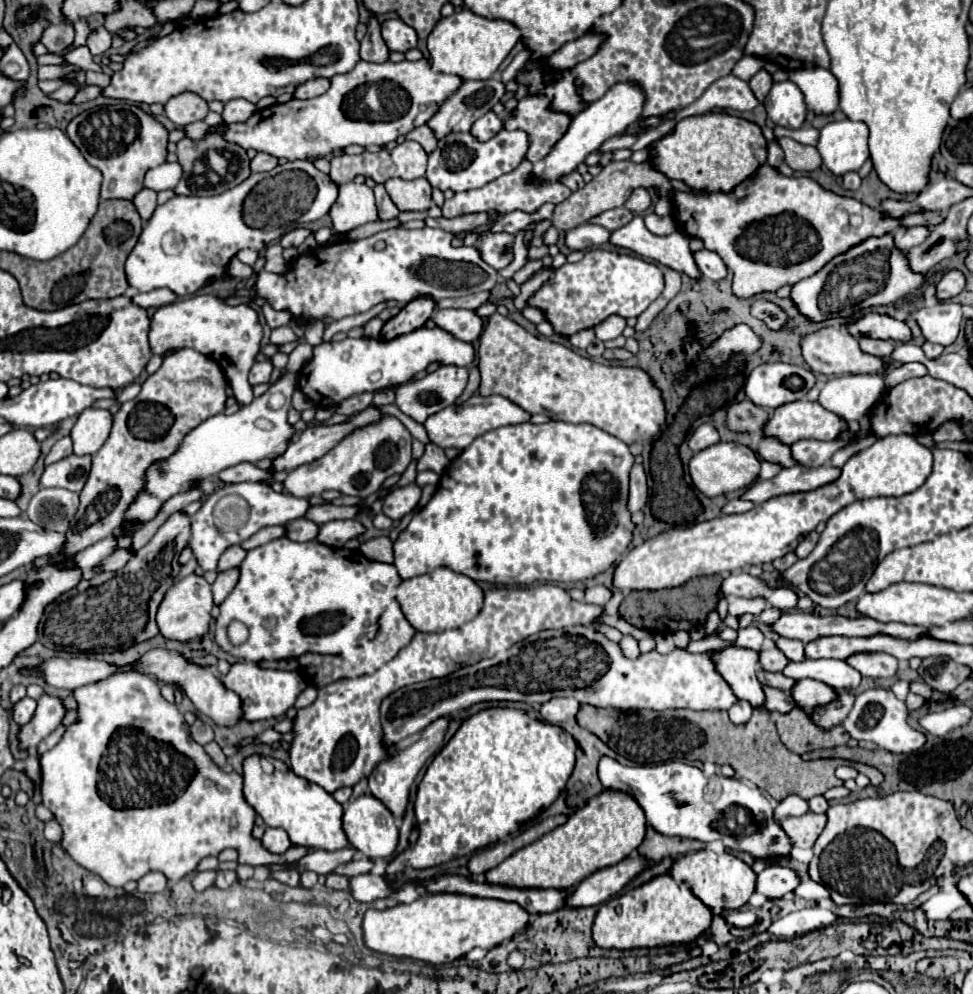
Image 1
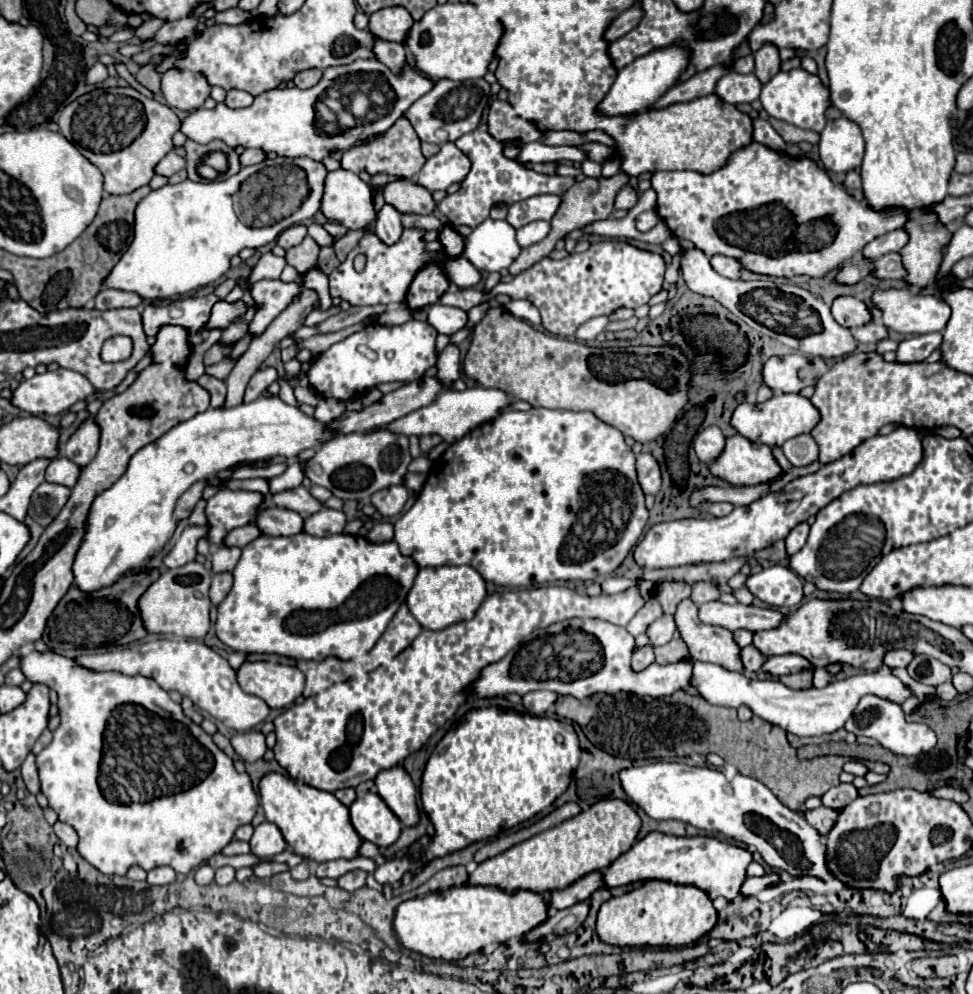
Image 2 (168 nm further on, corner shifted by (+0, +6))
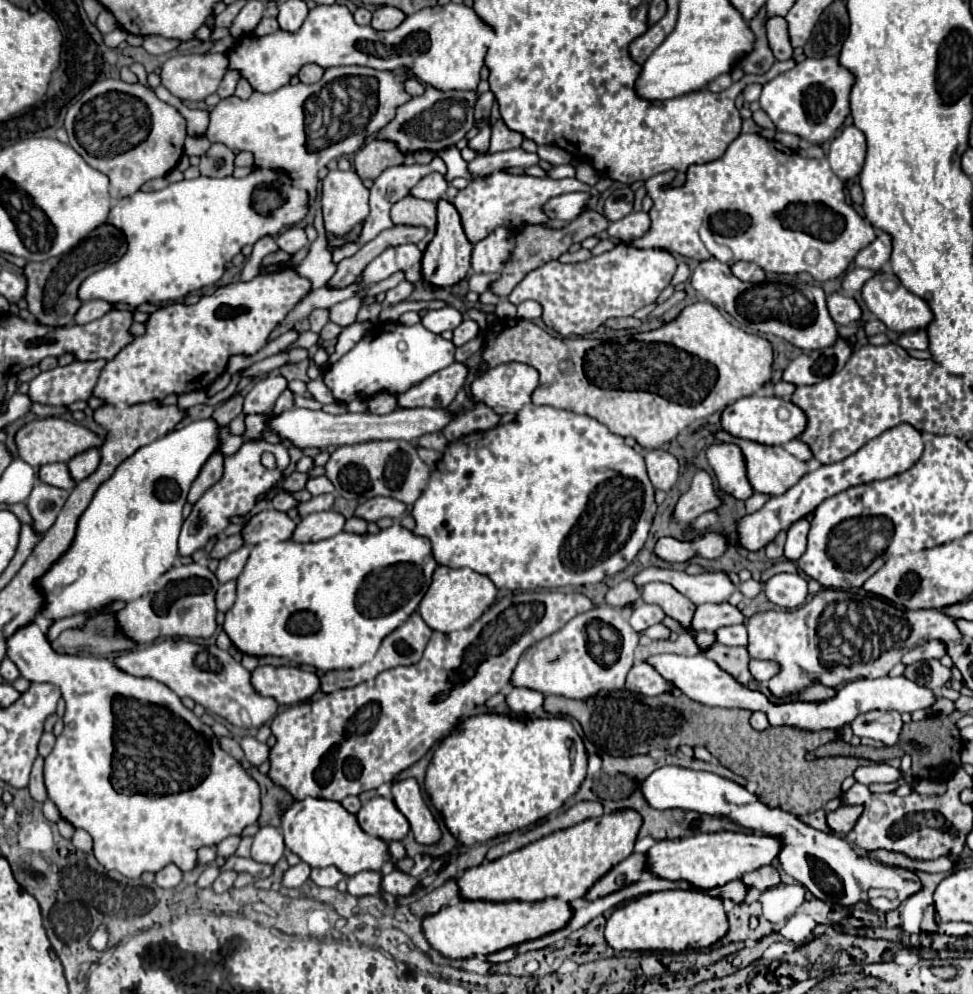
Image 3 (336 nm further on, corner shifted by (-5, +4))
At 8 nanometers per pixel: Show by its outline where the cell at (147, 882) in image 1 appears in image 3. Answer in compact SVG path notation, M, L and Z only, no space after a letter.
M169 864L155 874L155 882L161 888L175 888L181 882L181 878L183 878L183 872L175 864Z

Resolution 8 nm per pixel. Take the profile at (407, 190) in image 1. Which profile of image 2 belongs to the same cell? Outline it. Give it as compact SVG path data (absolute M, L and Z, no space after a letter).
M406 178L388 182L384 186L384 200L392 204L402 214L432 214L434 212L434 200L432 194Z

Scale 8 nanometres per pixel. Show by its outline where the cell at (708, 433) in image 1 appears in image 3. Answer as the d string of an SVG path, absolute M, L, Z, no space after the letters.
M713 444L707 450L707 460L715 472L717 486L721 492L737 500L747 500L753 496L755 490L747 478L745 458L737 444Z

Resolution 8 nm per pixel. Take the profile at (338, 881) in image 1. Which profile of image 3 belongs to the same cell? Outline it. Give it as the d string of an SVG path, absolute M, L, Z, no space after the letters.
M361 872L347 878L347 890L353 896L373 896L381 892L381 872Z

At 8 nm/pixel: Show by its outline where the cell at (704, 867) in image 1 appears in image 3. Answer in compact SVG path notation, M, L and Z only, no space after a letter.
M695 832L685 840L663 840L647 852L647 866L653 874L667 880L687 880L695 888L707 890L723 886L735 878L741 878L749 870L757 870L771 864L783 848L783 840L767 834L747 832Z

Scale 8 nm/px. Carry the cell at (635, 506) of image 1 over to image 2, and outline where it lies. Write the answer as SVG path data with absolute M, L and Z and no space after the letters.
M638 454L636 456L636 472L638 472L638 482L644 490L644 494L656 494L660 490L660 466L652 458L652 454Z

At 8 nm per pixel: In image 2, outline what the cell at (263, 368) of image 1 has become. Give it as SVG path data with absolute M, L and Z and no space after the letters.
M274 368L256 370L254 376L248 382L248 388L246 388L246 394L244 394L244 402L250 402L250 400L258 398L266 390L266 386L272 384L276 378L278 378L278 372Z

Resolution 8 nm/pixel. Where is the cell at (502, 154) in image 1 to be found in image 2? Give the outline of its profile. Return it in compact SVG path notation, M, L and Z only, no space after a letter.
M454 142L442 144L440 152L426 160L422 170L418 172L416 182L430 192L446 190L450 184L462 182L472 168L470 158L456 148Z

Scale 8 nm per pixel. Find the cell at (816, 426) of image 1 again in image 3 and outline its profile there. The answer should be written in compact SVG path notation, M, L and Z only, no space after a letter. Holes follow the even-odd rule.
M747 396L747 398L739 398L737 402L729 404L723 412L721 412L721 428L725 432L729 432L733 438L743 438L743 440L753 440L759 444L767 444L767 446L775 446L775 444L785 444L793 438L799 438L801 432L805 430L805 414L801 408L793 406L791 402L783 400L783 398L775 398L775 396ZM779 408L787 408L789 416L785 420L779 418Z

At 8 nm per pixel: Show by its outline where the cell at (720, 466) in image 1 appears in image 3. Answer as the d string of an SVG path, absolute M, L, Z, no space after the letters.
M713 430L713 432L715 432L715 438L719 438L723 442L735 442L735 444L741 446L745 462L747 462L747 476L751 480L753 490L759 492L759 494L781 496L781 494L785 494L791 486L795 486L809 472L809 462L797 460L783 446L763 446L763 444L749 442L749 440L735 440L727 432L723 432L723 430Z

